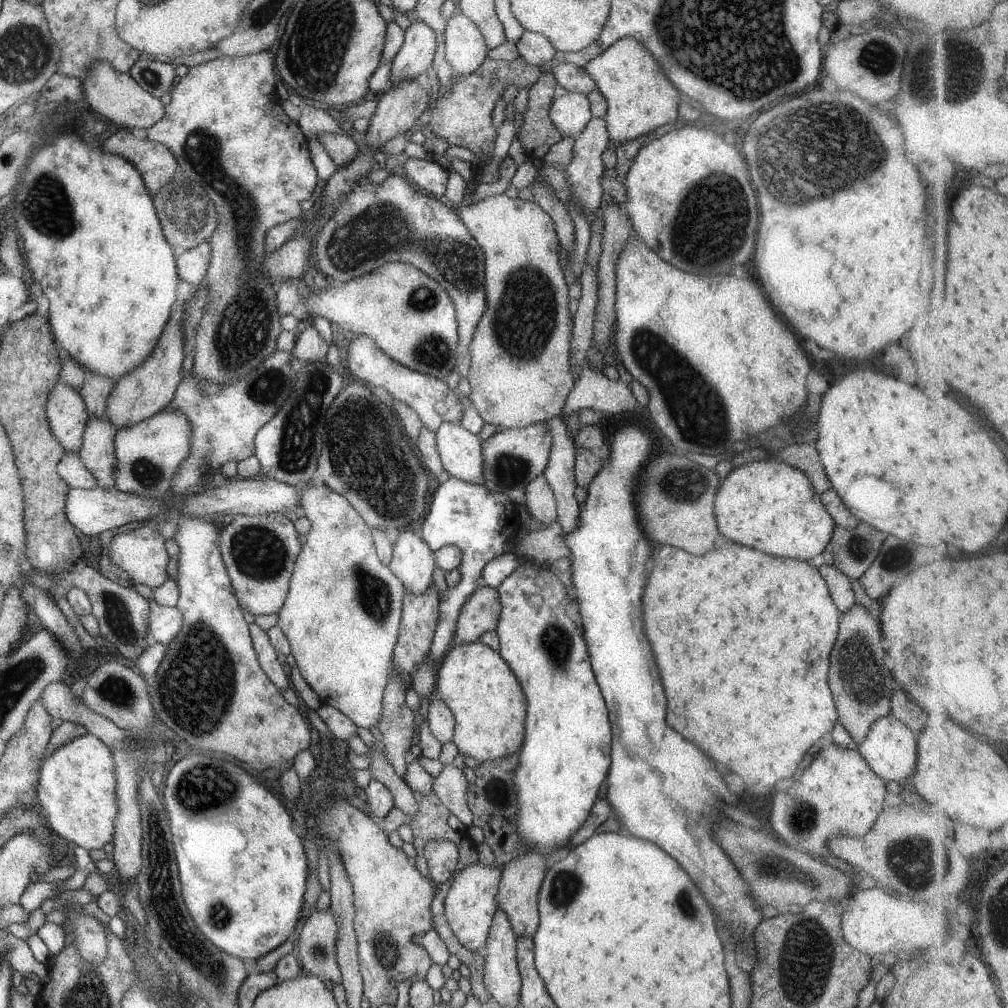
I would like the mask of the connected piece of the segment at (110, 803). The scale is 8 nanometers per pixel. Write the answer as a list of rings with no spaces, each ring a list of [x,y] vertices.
[[[92,734],[78,736],[45,758],[38,771],[36,788],[44,825],[73,846],[99,850],[113,838],[115,776],[110,748]]]

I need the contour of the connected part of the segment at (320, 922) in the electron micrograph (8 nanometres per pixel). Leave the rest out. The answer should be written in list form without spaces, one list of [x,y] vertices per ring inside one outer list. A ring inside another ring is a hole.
[[[328,908],[311,912],[298,936],[297,950],[303,972],[317,976],[321,982],[340,983],[340,972],[335,960],[337,922]]]

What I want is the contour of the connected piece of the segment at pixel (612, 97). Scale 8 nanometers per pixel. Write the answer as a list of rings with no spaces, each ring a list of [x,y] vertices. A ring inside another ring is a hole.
[[[631,36],[612,42],[582,68],[607,102],[603,120],[609,132],[609,140],[612,140],[614,145],[635,140],[641,134],[649,134],[656,128],[666,129],[679,123],[677,106],[680,92],[667,80],[649,50],[645,50]]]

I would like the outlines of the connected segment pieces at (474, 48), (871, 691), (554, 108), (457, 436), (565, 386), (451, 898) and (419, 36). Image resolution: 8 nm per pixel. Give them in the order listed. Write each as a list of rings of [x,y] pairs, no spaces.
[[[458,11],[447,19],[443,36],[445,60],[457,75],[473,72],[487,57],[481,32]]]
[[[853,604],[853,606],[851,606],[851,608],[849,608],[849,610],[847,610],[847,612],[841,612],[839,615],[837,638],[835,639],[835,642],[833,642],[833,650],[831,650],[831,654],[829,654],[829,672],[827,673],[827,686],[829,687],[829,690],[831,692],[831,696],[833,696],[835,710],[838,714],[837,721],[839,721],[839,724],[841,724],[841,726],[843,726],[843,728],[845,728],[845,730],[847,730],[847,734],[849,734],[849,736],[854,740],[855,743],[859,743],[859,742],[861,742],[861,740],[863,740],[863,738],[865,738],[865,734],[867,734],[872,722],[875,722],[875,720],[877,720],[877,718],[883,718],[883,716],[887,716],[887,714],[890,714],[891,695],[893,694],[893,690],[895,690],[895,688],[899,688],[899,684],[895,684],[895,682],[893,682],[893,680],[895,680],[895,678],[893,676],[891,676],[891,672],[888,671],[887,668],[885,668],[885,665],[883,665],[883,656],[886,653],[886,647],[882,642],[882,637],[881,637],[881,642],[879,642],[879,632],[881,632],[881,628],[880,628],[880,626],[877,626],[877,620],[875,620],[875,616],[874,616],[874,618],[871,618],[871,614],[869,614],[869,612],[867,612],[867,610],[865,610],[865,608],[863,608],[863,606],[858,605],[858,604]]]
[[[566,92],[554,98],[547,110],[549,122],[559,130],[562,137],[574,139],[585,128],[591,116],[589,100],[585,94]]]
[[[457,420],[441,422],[434,432],[436,449],[444,471],[449,477],[473,483],[483,474],[481,445]]]
[[[503,193],[468,206],[454,206],[454,211],[484,254],[486,306],[468,346],[470,365],[466,379],[473,408],[484,423],[502,429],[525,428],[561,416],[563,404],[574,385],[567,358],[572,320],[553,220],[535,202],[519,197],[511,199]]]
[[[477,861],[475,864],[467,864],[462,870],[455,871],[454,877],[450,880],[451,888],[444,898],[444,915],[459,944],[469,952],[484,951],[487,933],[497,908],[495,894],[500,871],[496,865],[481,866]]]
[[[423,22],[409,24],[404,30],[403,43],[389,68],[390,87],[401,80],[423,78],[435,58],[435,32]]]

